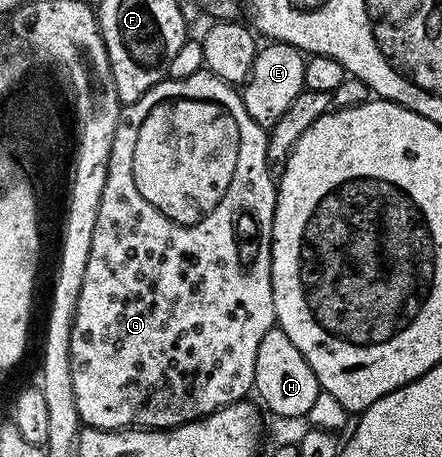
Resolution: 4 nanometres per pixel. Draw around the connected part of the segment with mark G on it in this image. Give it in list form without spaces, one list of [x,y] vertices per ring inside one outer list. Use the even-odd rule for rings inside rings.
[[[201,70],[198,74],[190,74],[190,78],[182,78],[181,80],[164,79],[161,84],[155,84],[146,94],[142,94],[142,98],[138,98],[138,102],[127,105],[120,112],[120,120],[116,124],[116,128],[126,128],[126,130],[114,130],[112,138],[118,138],[120,131],[120,142],[112,142],[112,149],[108,155],[108,173],[104,175],[104,189],[102,190],[102,202],[98,206],[98,222],[94,222],[94,238],[90,242],[90,258],[86,262],[86,274],[82,278],[82,290],[78,294],[78,302],[76,303],[76,313],[72,319],[72,333],[70,334],[70,354],[72,355],[72,385],[74,386],[74,402],[78,406],[78,414],[80,415],[81,425],[89,428],[101,428],[107,432],[115,432],[117,430],[167,430],[169,428],[177,428],[179,424],[188,424],[191,420],[199,420],[208,416],[212,412],[217,412],[219,408],[225,408],[227,404],[233,404],[239,400],[245,399],[249,393],[253,391],[256,379],[254,378],[254,366],[258,358],[258,342],[262,342],[262,338],[266,338],[266,334],[276,324],[276,311],[274,310],[274,294],[272,293],[272,227],[274,226],[274,210],[276,209],[276,189],[277,181],[272,175],[272,171],[268,168],[268,159],[266,158],[266,150],[268,149],[268,132],[258,122],[254,122],[254,118],[250,118],[250,114],[246,114],[246,106],[244,105],[244,97],[233,85],[222,82],[217,76],[213,76],[207,70]],[[168,96],[188,96],[190,100],[196,98],[218,98],[222,104],[226,104],[228,108],[232,108],[238,124],[240,124],[240,132],[242,132],[242,144],[218,144],[218,146],[208,146],[208,148],[234,148],[234,150],[196,150],[184,146],[184,142],[180,142],[182,138],[170,136],[170,112],[168,112]]]

